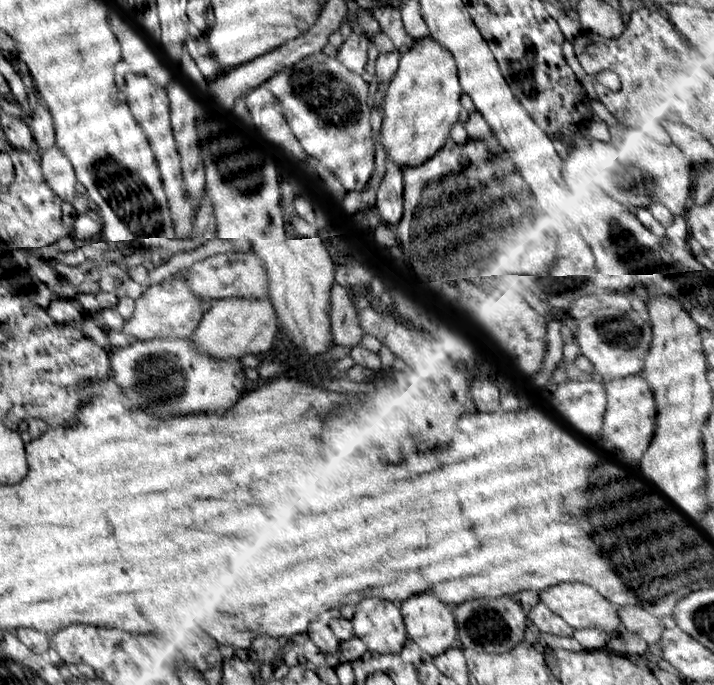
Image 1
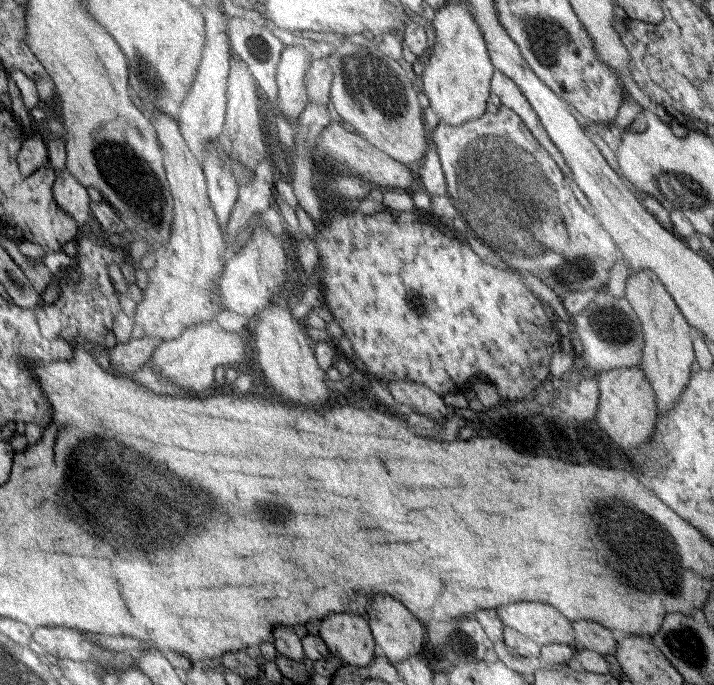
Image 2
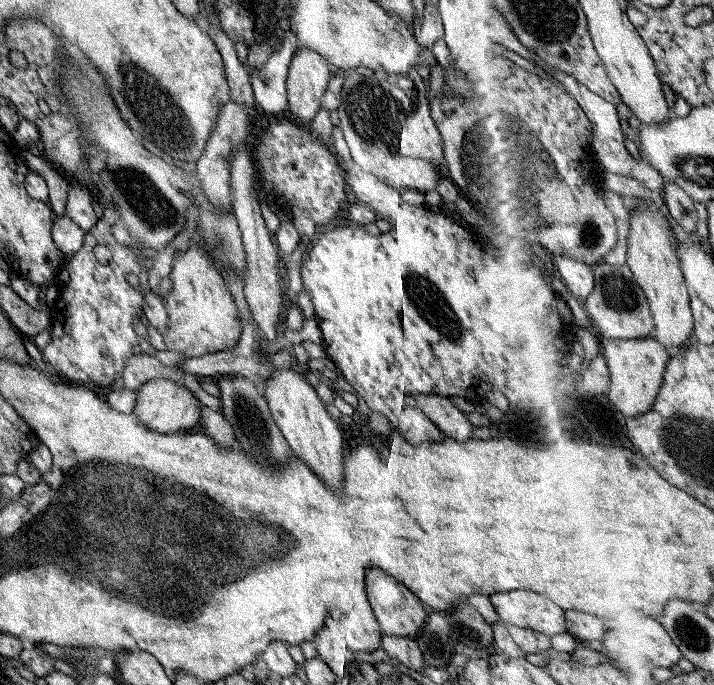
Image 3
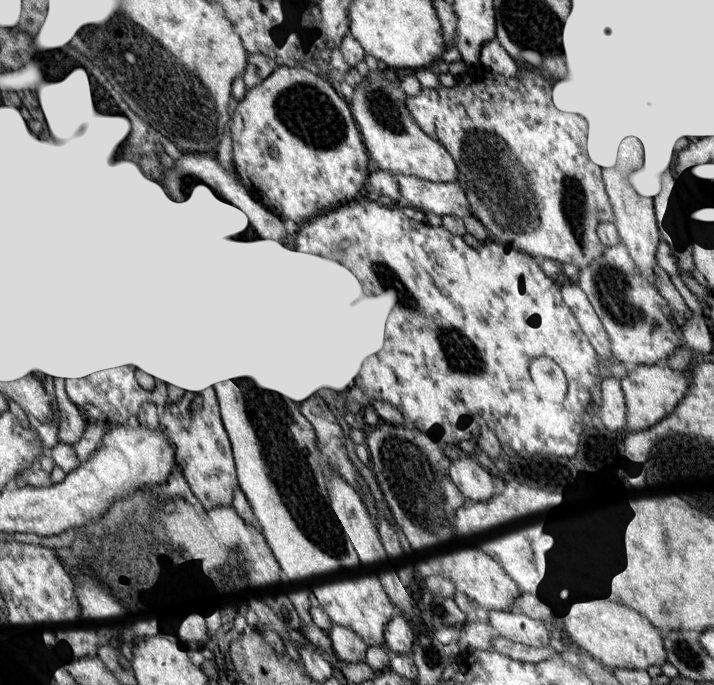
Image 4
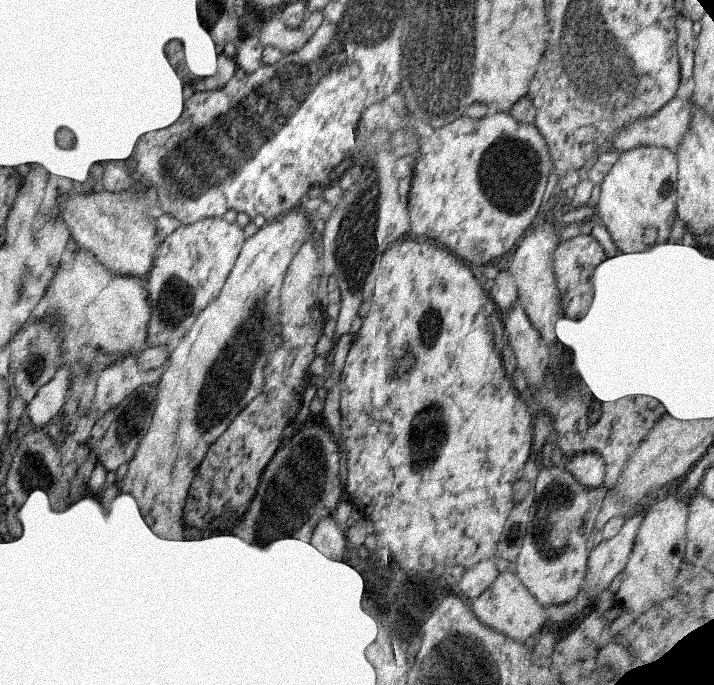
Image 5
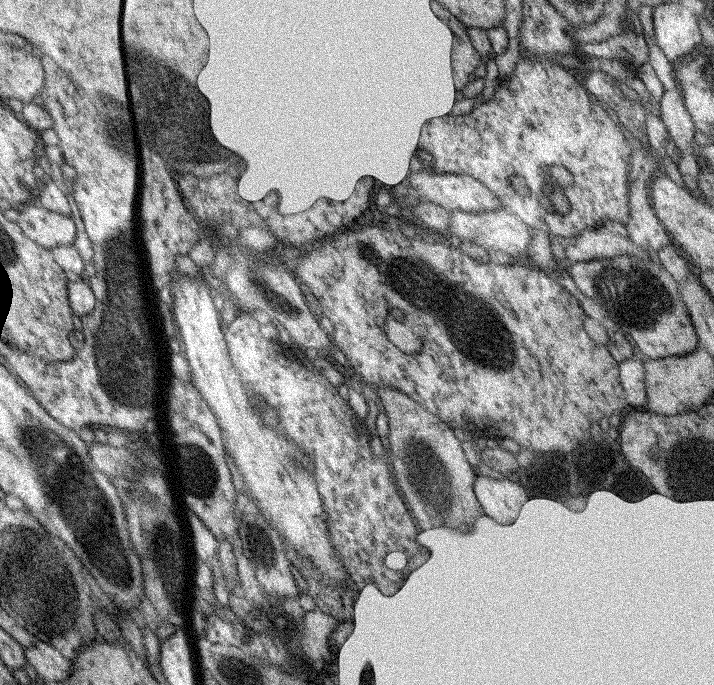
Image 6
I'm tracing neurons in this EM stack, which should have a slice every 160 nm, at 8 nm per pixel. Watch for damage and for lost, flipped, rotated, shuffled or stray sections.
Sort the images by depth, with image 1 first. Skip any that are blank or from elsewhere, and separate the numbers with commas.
1, 2, 3, 4, 5, 6

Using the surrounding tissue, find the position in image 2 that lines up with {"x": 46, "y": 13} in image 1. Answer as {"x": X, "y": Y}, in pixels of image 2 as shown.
{"x": 57, "y": 20}

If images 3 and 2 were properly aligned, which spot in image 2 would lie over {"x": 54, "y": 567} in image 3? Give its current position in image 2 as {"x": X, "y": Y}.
{"x": 55, "y": 542}

